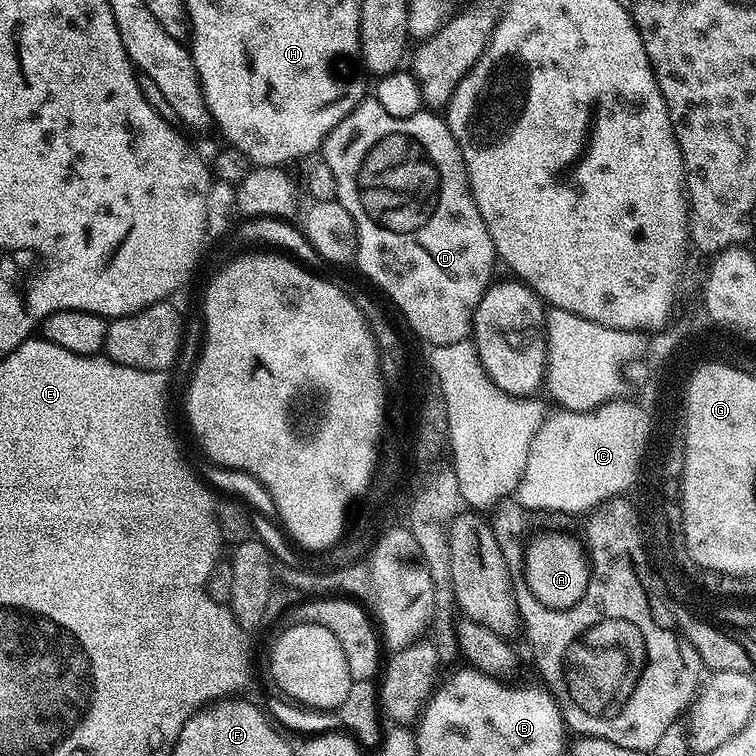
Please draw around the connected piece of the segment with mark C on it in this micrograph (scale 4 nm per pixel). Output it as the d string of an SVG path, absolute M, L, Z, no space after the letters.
M617 398L592 412L557 411L551 415L530 444L529 458L514 493L521 508L535 512L591 513L608 500L625 495L624 484L636 472L648 420L643 410Z

